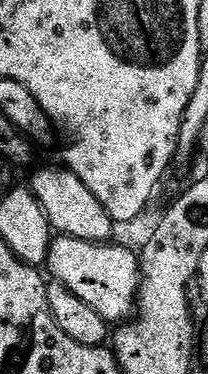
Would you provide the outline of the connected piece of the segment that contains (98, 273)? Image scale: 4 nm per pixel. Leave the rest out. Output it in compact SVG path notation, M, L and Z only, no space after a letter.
M56 236L47 252L45 269L48 274L51 272L50 276L54 280L69 287L69 291L73 291L77 299L85 299L85 303L89 303L89 307L93 307L97 315L101 315L109 323L123 323L137 309L139 259L136 250L115 244Z

